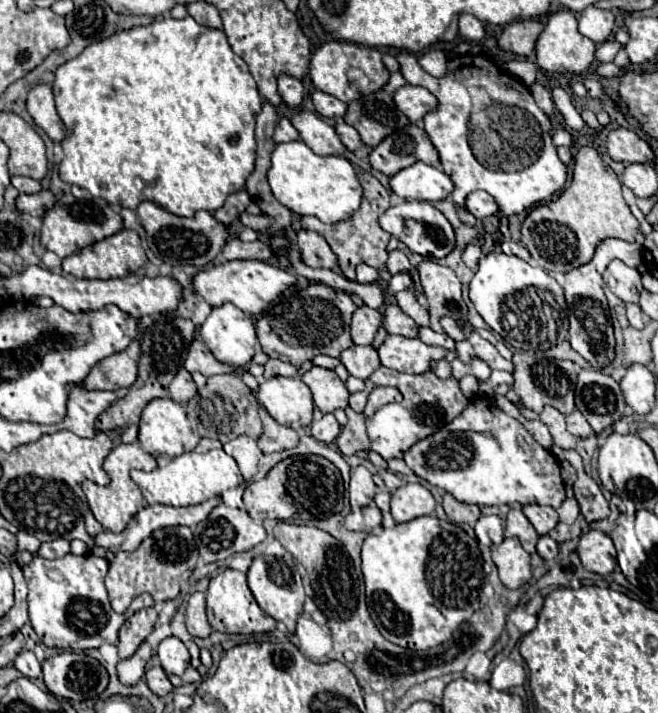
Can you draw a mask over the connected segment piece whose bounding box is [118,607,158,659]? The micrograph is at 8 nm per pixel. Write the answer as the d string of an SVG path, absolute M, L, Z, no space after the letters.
M154 607L140 609L136 611L120 629L120 641L118 641L118 651L120 659L128 659L136 653L140 643L152 633L154 623L158 619L158 613Z

